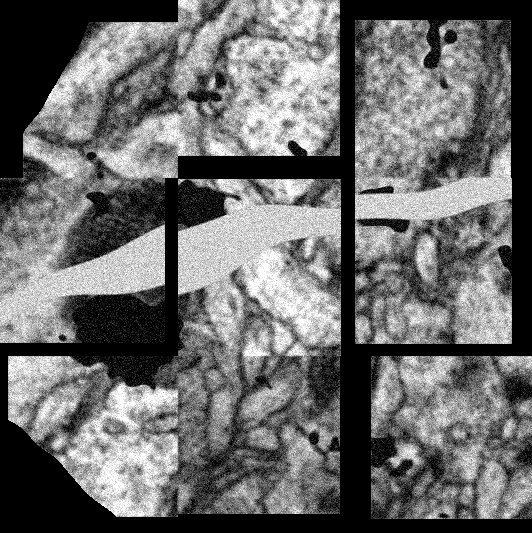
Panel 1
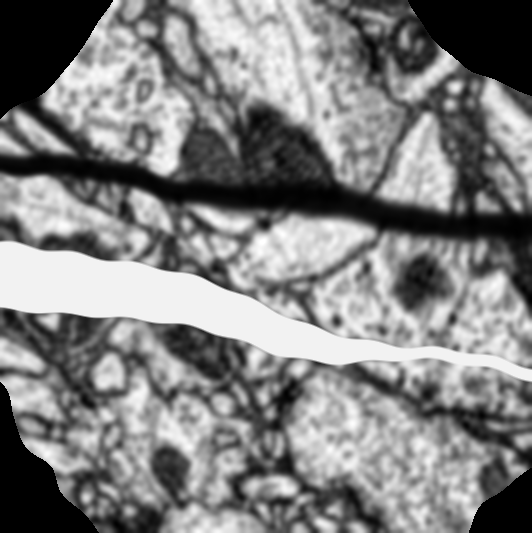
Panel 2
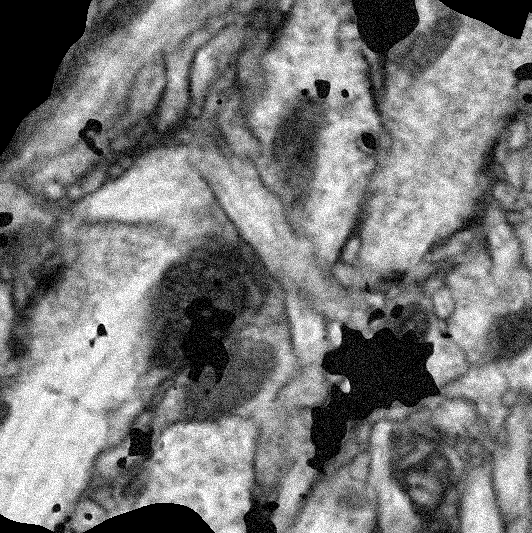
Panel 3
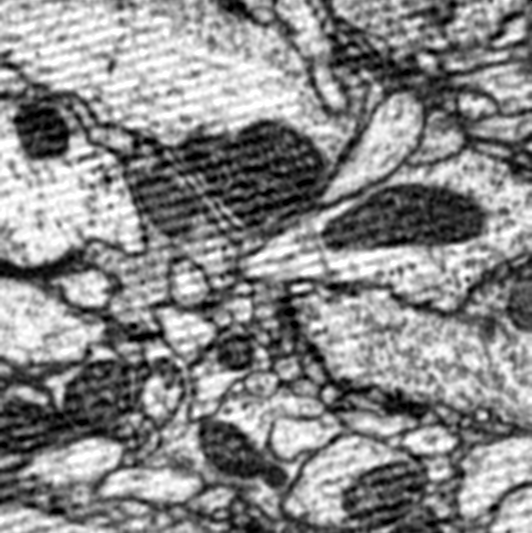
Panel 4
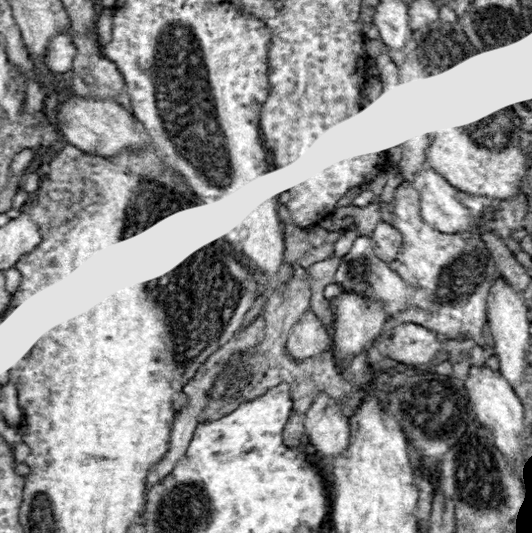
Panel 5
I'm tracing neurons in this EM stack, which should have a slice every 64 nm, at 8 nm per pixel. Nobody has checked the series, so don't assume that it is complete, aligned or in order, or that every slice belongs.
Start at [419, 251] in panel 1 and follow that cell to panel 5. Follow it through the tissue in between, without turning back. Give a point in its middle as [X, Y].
[440, 207]

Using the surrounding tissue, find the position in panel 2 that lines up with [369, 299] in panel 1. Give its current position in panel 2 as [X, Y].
[249, 419]

